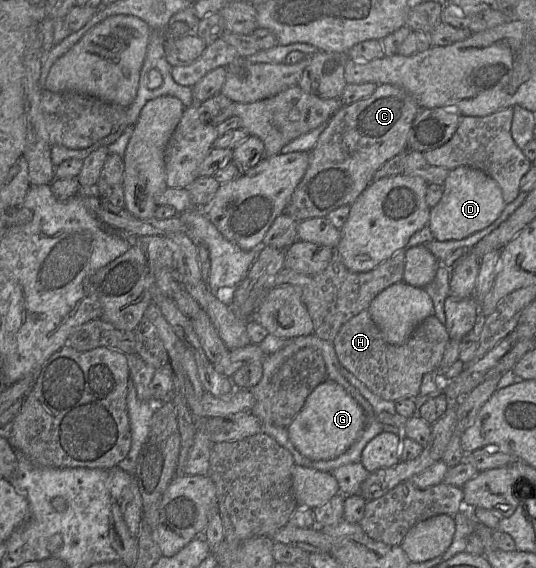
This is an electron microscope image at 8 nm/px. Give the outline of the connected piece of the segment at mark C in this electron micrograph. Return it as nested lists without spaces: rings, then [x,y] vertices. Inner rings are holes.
[[[391,84],[378,85],[369,97],[341,107],[329,119],[310,152],[309,166],[295,188],[284,213],[300,222],[310,218],[325,217],[340,206],[353,204],[372,182],[375,172],[386,161],[408,149],[410,130],[420,111],[420,106],[411,94]]]

